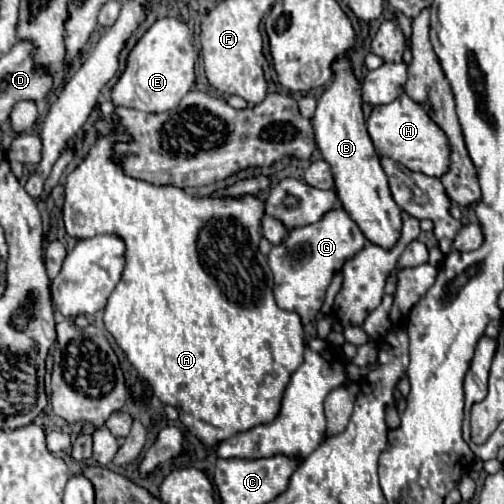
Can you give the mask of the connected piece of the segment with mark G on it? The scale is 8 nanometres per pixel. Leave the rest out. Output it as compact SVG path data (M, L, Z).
M341 207L325 213L315 225L291 229L287 241L283 241L283 245L271 247L269 253L269 267L275 277L275 299L279 307L295 311L301 315L303 323L311 323L323 305L325 291L335 271L339 271L347 259L355 257L365 243L367 239Z

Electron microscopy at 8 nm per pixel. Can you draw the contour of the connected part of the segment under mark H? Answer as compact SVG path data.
M405 93L387 105L373 107L367 119L367 131L379 157L389 157L409 171L419 171L431 177L439 177L439 173L447 169L447 141L443 141L443 133L435 129L427 111L421 105L415 105Z

